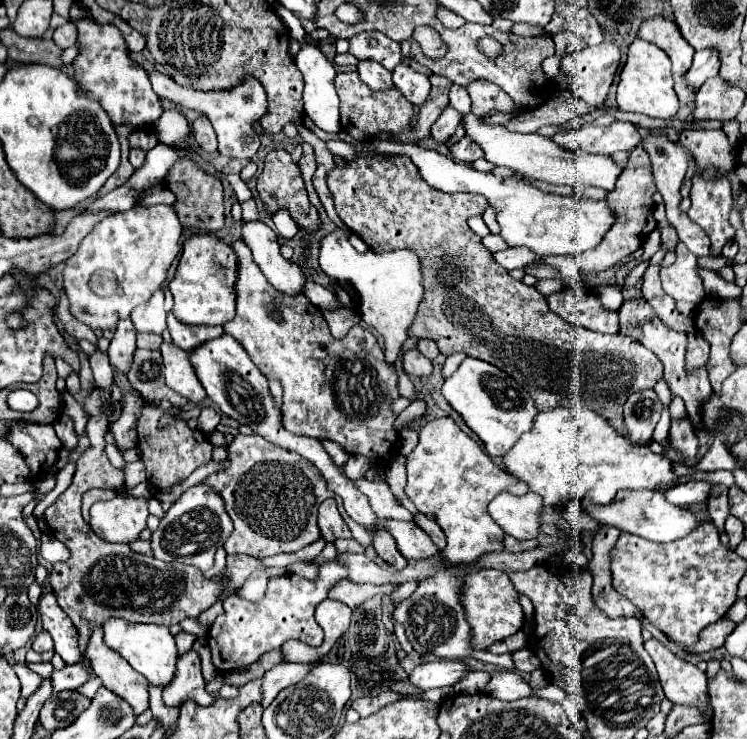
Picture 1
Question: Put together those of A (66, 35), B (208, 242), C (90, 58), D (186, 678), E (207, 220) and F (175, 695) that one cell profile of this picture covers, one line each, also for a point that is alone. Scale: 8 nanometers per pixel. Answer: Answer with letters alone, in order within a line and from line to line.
A
B
C
D F
E

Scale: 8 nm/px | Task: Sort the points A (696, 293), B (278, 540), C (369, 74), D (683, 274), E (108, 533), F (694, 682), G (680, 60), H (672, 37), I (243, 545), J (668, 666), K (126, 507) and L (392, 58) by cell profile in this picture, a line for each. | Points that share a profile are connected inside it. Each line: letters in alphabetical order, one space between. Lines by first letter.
A D
B I
C
E K
F J
G H
L

